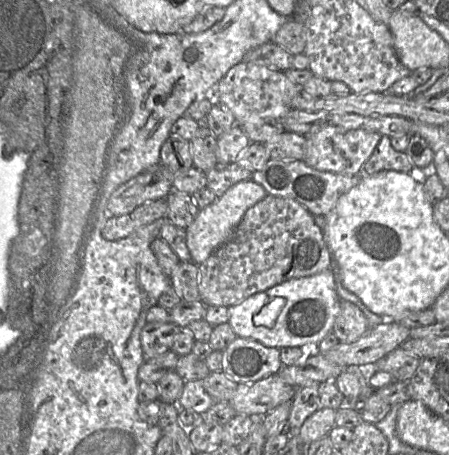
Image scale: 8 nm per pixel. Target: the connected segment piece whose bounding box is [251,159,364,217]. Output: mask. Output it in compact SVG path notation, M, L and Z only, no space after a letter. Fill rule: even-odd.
M269 159L265 166L252 173L251 180L261 185L272 196L291 198L305 207L313 216L327 216L338 199L356 186L363 174L342 175L320 171L308 166L303 160Z

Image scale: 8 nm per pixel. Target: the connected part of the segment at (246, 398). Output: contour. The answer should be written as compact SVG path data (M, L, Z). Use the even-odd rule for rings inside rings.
M279 374L254 383L240 383L229 401L237 414L260 416L269 413L280 404L291 402L296 388L286 383Z

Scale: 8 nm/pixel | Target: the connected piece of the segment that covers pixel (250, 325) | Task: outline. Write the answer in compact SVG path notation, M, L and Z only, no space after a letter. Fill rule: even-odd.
M327 269L312 276L286 280L228 307L228 323L238 337L256 340L266 347L316 350L317 344L333 331L339 309L334 272Z

